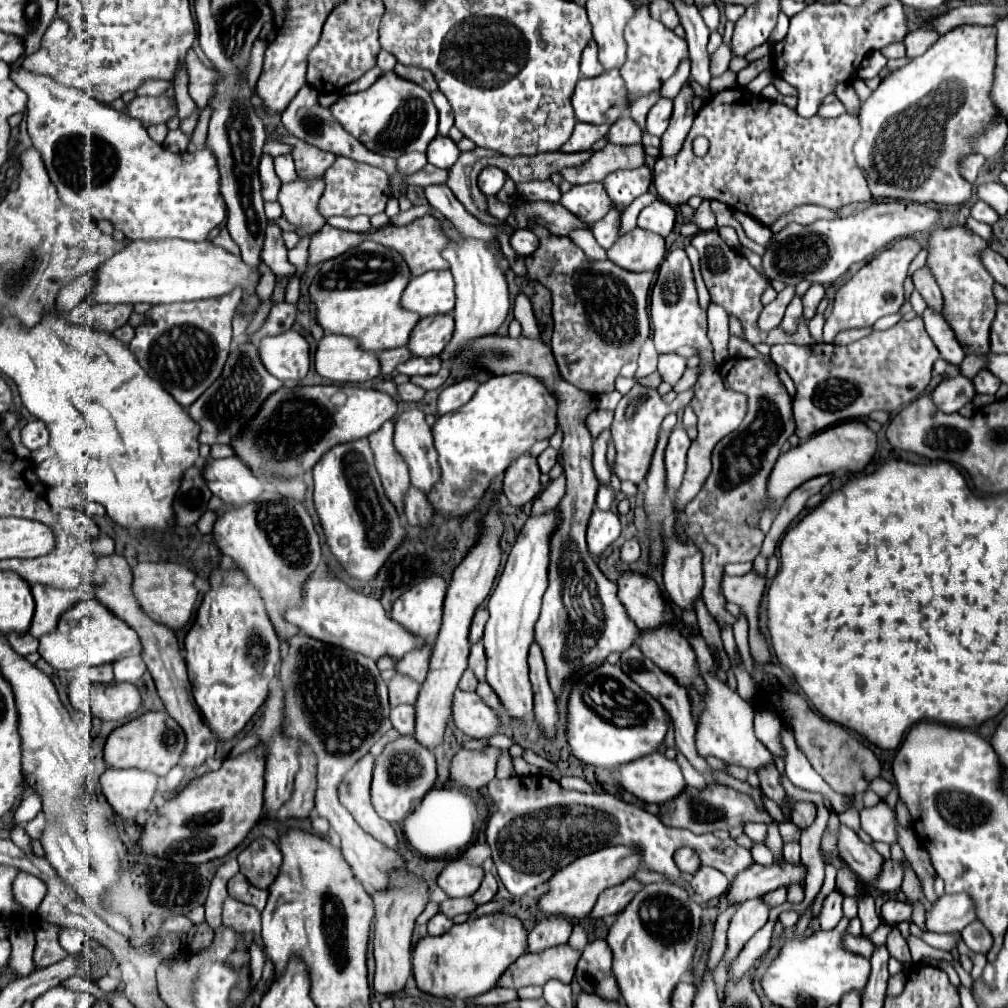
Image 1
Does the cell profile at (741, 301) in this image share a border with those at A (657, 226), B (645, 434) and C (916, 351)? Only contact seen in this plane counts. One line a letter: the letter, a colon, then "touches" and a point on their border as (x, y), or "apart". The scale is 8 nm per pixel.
A: apart
B: apart
C: touches (793, 343)

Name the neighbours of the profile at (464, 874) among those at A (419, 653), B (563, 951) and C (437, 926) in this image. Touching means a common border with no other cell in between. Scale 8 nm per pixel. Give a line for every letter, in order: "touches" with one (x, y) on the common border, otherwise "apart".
A: apart
B: apart
C: apart

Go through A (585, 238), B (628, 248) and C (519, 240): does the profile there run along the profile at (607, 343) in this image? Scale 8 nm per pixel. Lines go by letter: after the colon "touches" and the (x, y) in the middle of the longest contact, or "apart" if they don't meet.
A: touches (583, 251)
B: touches (627, 269)
C: touches (538, 244)

